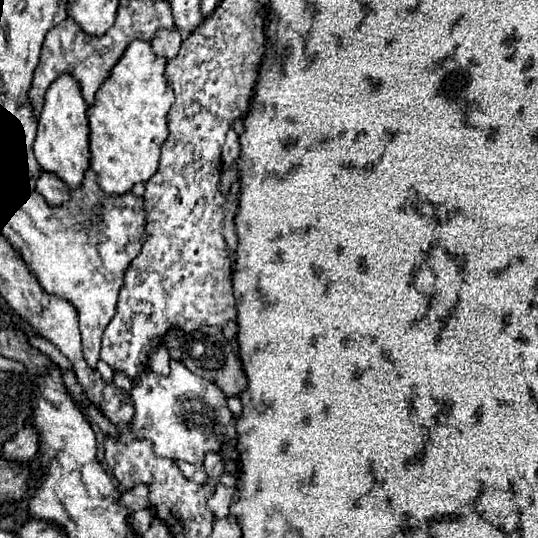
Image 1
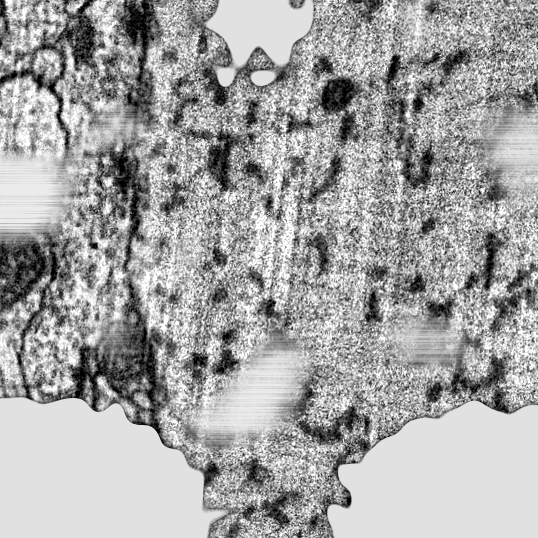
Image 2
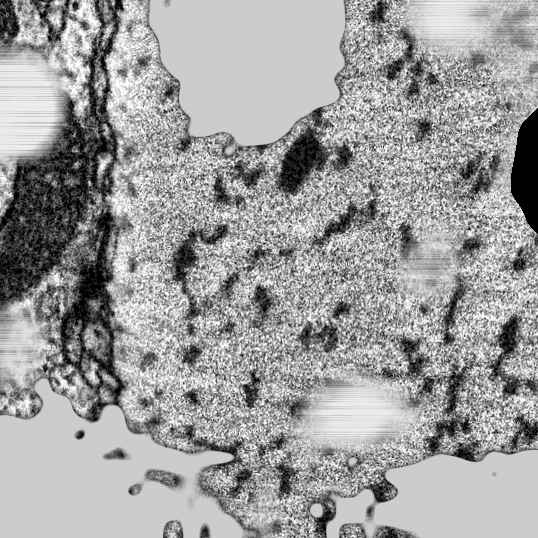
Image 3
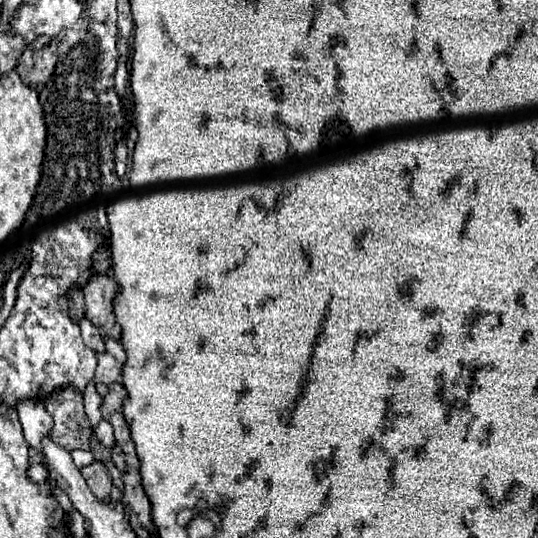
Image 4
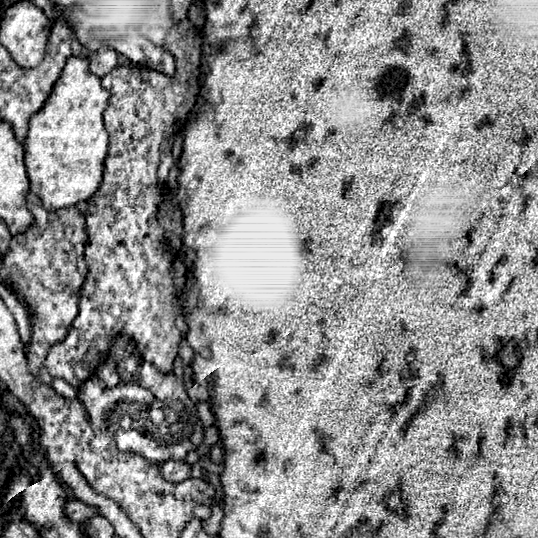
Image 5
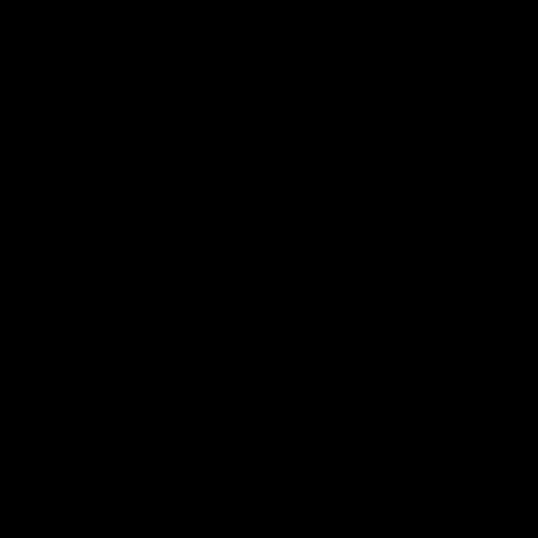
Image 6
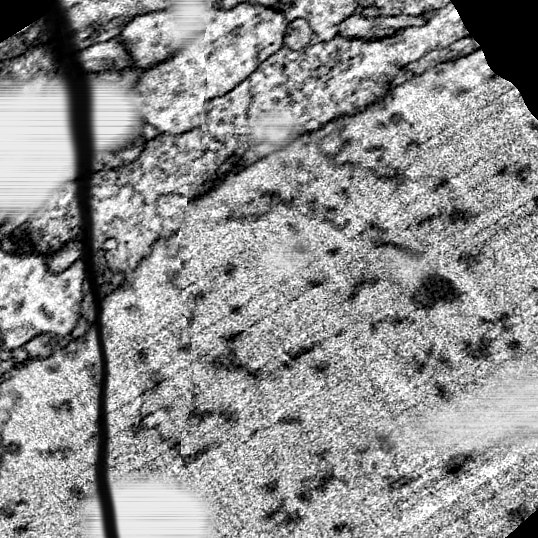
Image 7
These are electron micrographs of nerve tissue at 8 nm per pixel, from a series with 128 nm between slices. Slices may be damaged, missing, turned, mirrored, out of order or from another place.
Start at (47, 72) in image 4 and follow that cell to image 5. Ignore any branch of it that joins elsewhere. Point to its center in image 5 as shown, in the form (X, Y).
(103, 60)

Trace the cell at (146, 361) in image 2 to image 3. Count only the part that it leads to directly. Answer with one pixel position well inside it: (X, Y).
(96, 335)

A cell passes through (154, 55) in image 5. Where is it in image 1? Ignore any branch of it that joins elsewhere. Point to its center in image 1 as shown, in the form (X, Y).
(187, 4)

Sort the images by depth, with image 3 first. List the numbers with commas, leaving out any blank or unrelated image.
3, 4, 2, 7, 1, 5

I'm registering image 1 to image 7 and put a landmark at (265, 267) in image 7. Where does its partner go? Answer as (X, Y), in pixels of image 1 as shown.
(324, 209)

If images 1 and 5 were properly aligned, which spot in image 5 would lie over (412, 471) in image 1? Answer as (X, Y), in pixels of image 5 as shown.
(380, 463)

